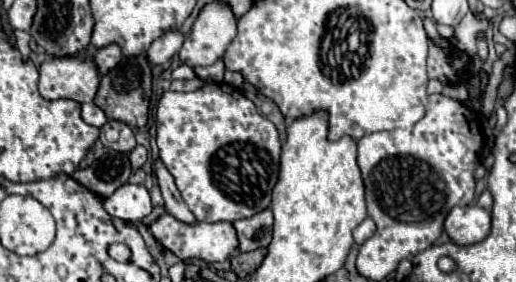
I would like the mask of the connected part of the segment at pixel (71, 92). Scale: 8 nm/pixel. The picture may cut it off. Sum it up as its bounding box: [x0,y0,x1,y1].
[39,57,99,103]

